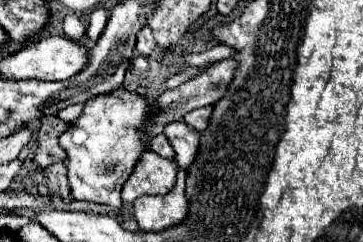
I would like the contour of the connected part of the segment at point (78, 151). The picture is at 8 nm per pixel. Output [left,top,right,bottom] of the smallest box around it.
[60,87,154,209]

